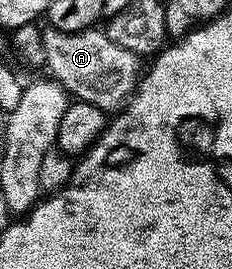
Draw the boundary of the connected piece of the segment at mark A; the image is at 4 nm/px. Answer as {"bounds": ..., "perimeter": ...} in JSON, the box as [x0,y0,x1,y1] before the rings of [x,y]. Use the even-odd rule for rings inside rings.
{"bounds":[41,27,144,115],"perimeter":[[[46,27],[41,30],[45,68],[73,100],[92,103],[110,115],[122,108],[138,85],[144,65],[139,54],[124,51],[124,47],[108,39],[105,28],[95,27],[65,33]]]}

